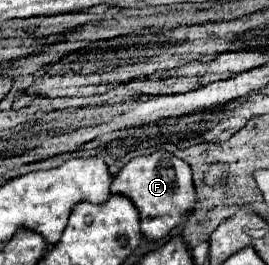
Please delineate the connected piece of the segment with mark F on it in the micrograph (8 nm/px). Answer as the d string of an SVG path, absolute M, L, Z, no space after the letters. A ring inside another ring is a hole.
M151 154L133 158L117 178L113 178L111 194L127 196L135 208L141 214L141 232L147 240L157 242L161 238L167 238L171 230L185 224L185 214L193 212L197 194L191 178L191 168L187 162L167 154Z

